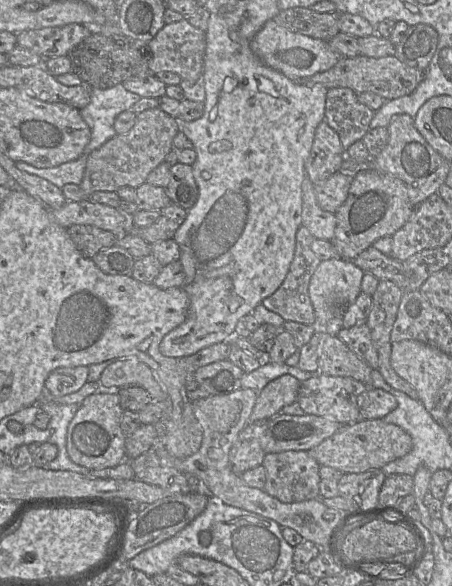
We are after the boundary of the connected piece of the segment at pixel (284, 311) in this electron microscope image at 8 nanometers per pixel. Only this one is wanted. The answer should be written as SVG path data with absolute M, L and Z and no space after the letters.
M303 225L299 227L296 233L294 257L289 271L281 286L261 303L269 311L281 316L284 321L293 321L310 326L315 323L315 313L308 289L311 277L321 261L311 249L311 244L314 239L306 227Z

